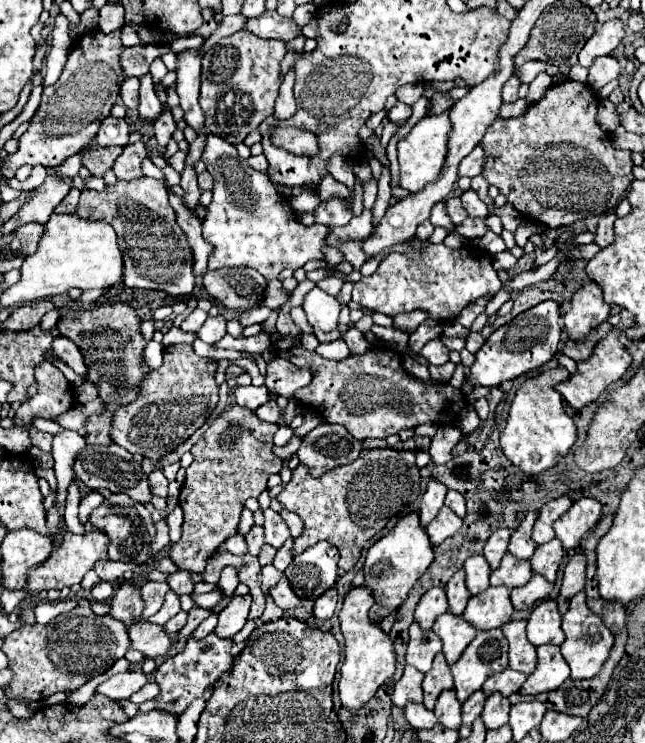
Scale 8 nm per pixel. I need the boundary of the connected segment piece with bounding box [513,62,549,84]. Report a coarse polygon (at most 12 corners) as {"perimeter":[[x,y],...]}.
{"perimeter":[[527,62],[515,68],[519,82],[529,84],[539,72],[549,64]]}

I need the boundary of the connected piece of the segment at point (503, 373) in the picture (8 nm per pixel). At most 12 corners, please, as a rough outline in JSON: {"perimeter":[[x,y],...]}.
{"perimeter":[[559,304],[495,330],[469,368],[497,386],[539,368],[559,344]]}

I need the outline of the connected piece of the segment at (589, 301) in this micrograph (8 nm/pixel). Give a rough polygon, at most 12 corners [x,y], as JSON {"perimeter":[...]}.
{"perimeter":[[597,282],[581,284],[563,316],[567,334],[581,340],[609,318]]}

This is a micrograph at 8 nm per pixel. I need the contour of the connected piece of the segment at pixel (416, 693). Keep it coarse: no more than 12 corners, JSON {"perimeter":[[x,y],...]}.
{"perimeter":[[407,666],[391,696],[393,704],[405,708],[423,700],[423,674]]}

